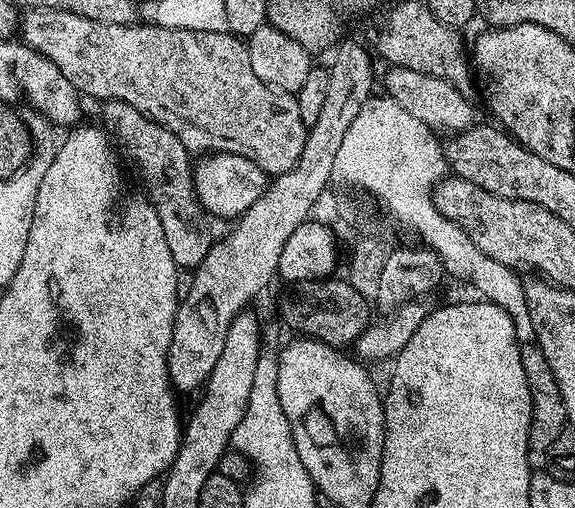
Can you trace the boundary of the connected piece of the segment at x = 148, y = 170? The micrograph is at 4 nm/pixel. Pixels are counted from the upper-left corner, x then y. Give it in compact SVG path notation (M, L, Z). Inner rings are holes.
M110 99L103 104L103 107L103 126L128 150L129 157L136 162L136 167L140 170L146 197L154 205L158 221L162 221L170 257L174 257L177 268L194 269L212 247L214 234L212 235L212 227L208 224L210 215L196 196L193 179L194 163L193 160L188 160L191 159L190 152L182 145L182 141L178 141L174 132L160 123L155 123L143 111L134 109L134 105Z

